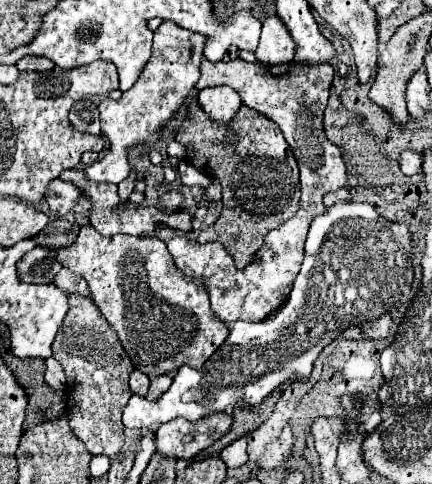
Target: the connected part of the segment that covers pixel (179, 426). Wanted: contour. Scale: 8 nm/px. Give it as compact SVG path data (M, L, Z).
M228 412L208 414L196 422L176 418L156 430L156 450L174 458L190 460L220 440L230 426L232 416Z

